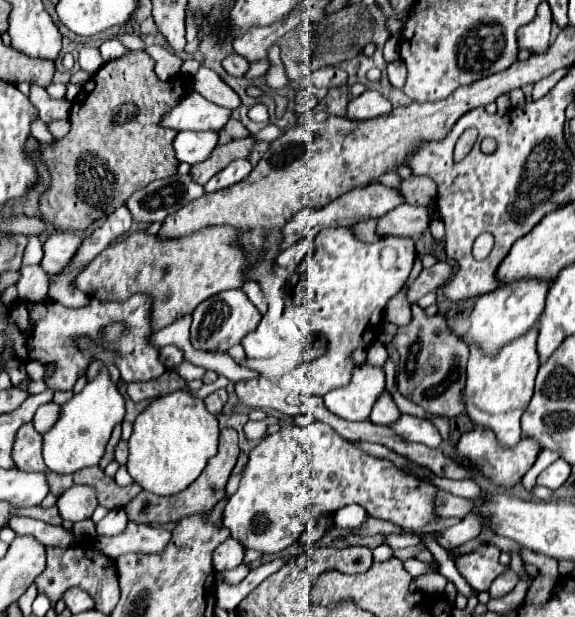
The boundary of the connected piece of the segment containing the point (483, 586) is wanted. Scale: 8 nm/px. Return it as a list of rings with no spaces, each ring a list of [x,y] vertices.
[[[482,544],[470,554],[460,556],[456,560],[456,568],[476,592],[482,592],[482,590],[488,590],[492,580],[506,570],[506,566],[498,562],[498,556],[500,556],[500,550],[496,546]]]

